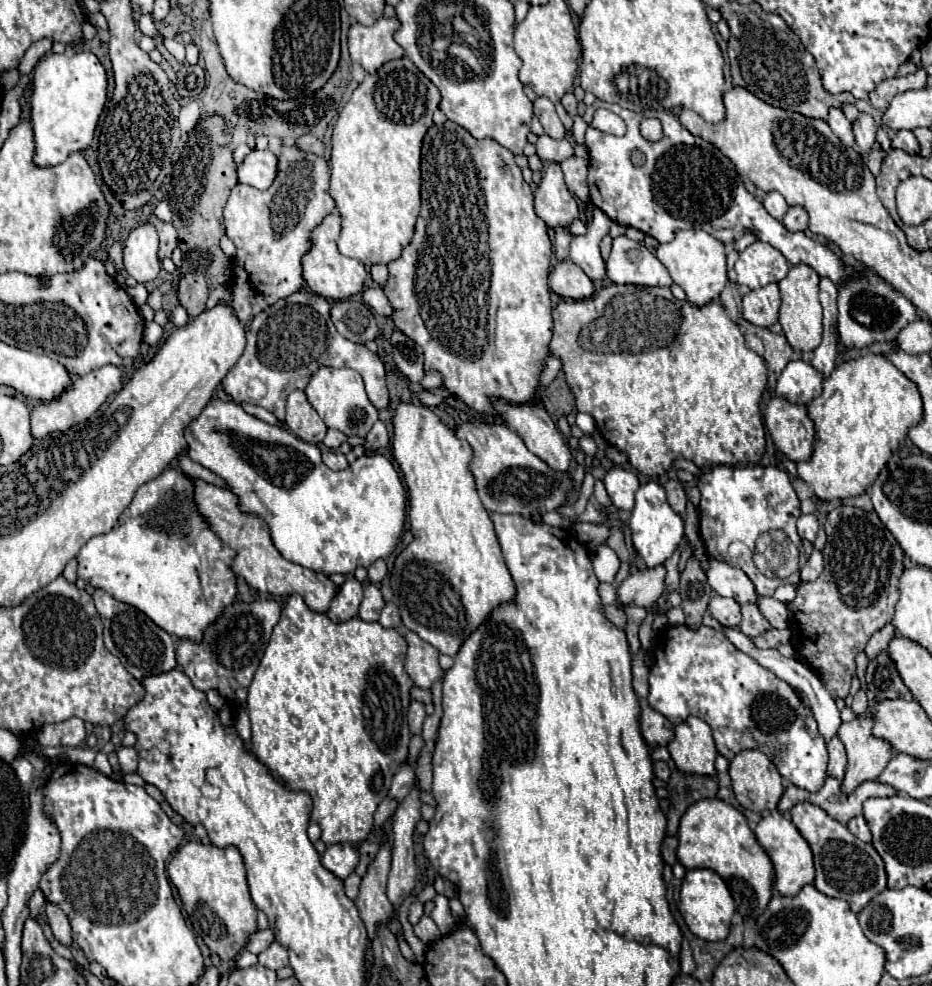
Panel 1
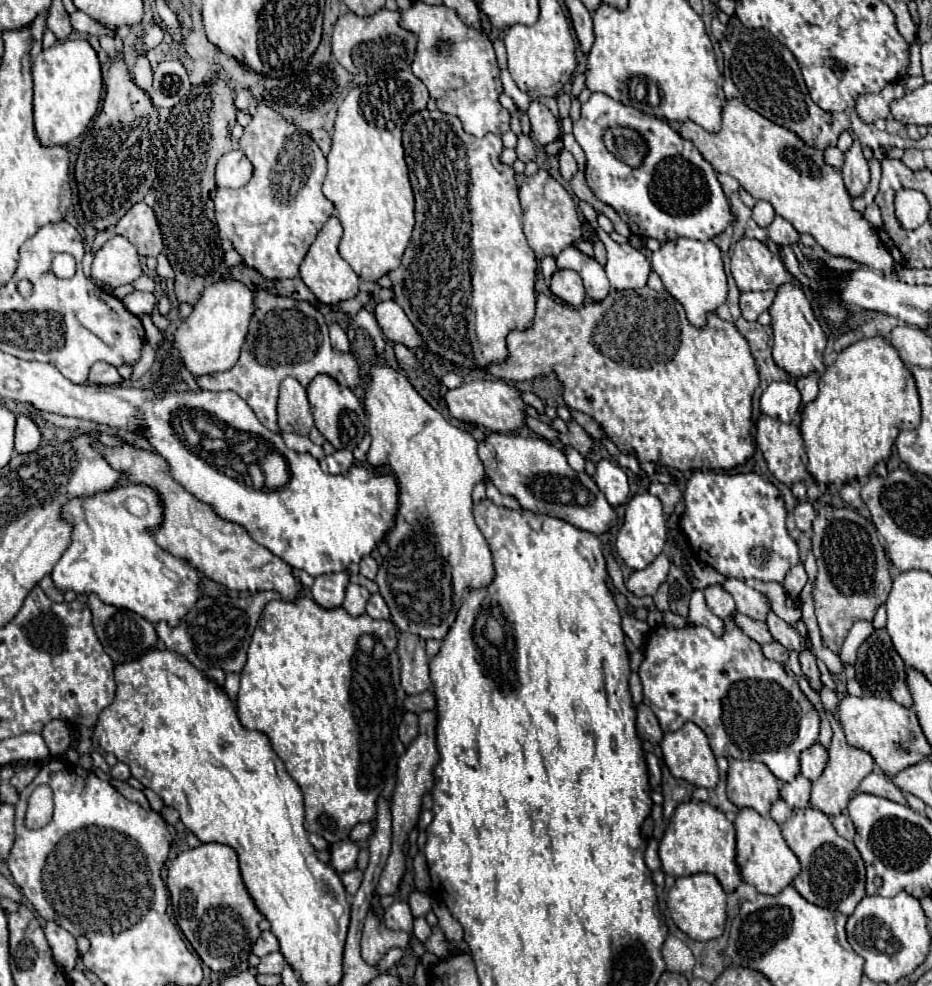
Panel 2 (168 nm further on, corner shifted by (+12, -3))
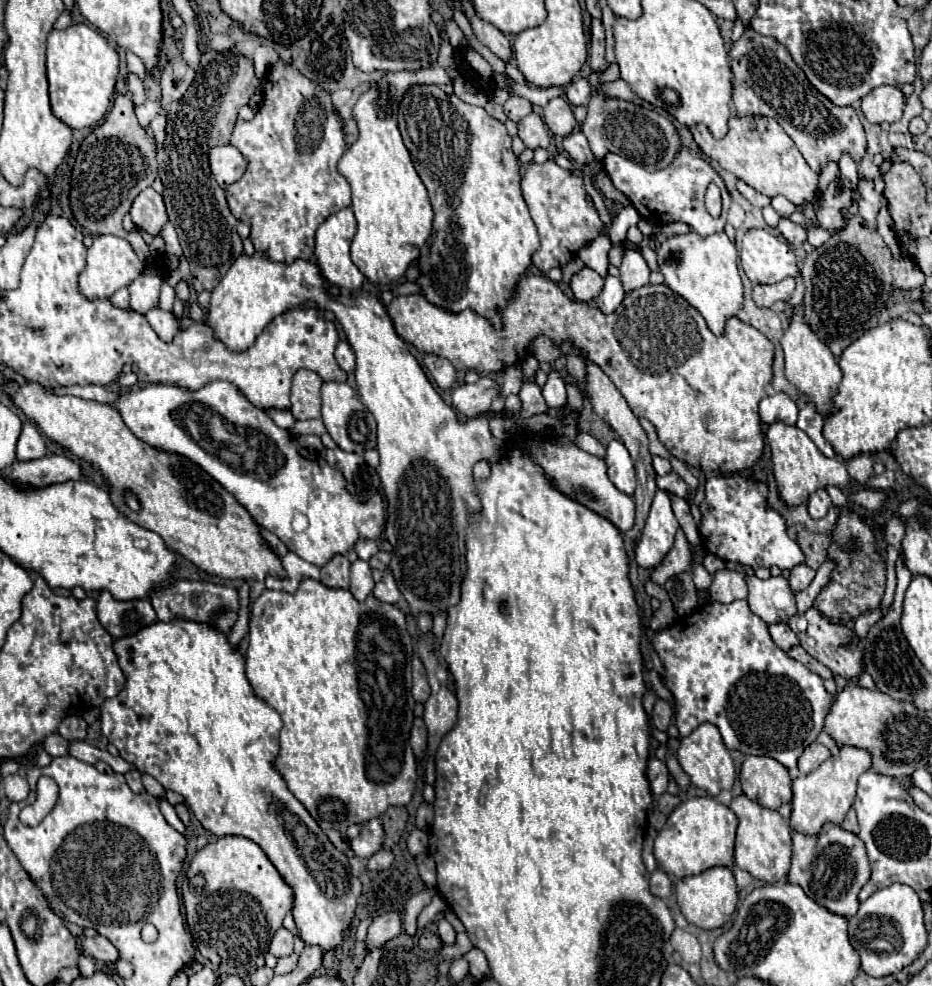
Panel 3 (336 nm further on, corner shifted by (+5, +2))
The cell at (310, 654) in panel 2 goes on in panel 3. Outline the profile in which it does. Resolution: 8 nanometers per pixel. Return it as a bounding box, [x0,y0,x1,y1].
[247,579,417,829]

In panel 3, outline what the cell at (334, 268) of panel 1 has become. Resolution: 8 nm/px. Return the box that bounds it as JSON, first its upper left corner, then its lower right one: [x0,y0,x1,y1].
[315,207,363,291]

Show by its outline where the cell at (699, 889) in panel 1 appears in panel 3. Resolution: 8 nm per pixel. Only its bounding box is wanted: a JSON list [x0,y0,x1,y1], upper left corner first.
[675,867,737,929]

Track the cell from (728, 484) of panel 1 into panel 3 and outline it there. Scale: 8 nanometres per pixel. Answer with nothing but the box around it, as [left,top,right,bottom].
[699,473,805,569]

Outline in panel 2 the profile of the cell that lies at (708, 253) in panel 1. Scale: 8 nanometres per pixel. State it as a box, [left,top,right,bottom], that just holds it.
[650,238,728,328]

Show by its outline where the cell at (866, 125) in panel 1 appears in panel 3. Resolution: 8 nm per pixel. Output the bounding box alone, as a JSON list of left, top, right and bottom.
[859,181,881,229]

